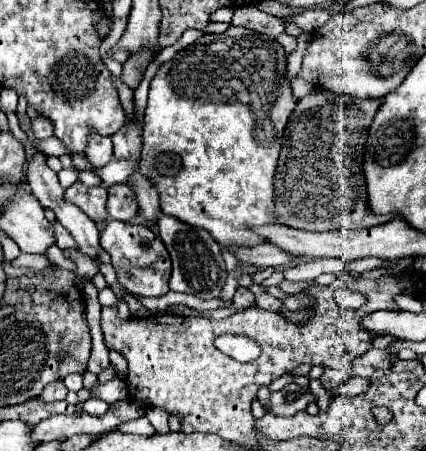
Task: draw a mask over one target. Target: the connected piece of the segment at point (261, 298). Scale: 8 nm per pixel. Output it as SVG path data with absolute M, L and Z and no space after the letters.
M259 294L255 304L257 304L257 308L261 308L261 310L271 310L271 312L279 312L279 310L281 310L281 300L273 298L271 294Z

